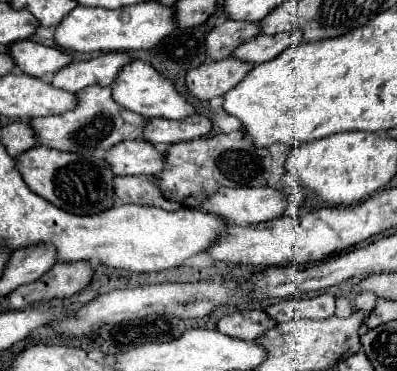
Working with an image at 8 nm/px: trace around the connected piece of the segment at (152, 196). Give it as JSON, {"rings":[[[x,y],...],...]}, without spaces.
{"rings":[[[117,176],[113,188],[121,204],[147,204],[163,210],[177,210],[181,206],[179,202],[163,198],[155,176]]]}

